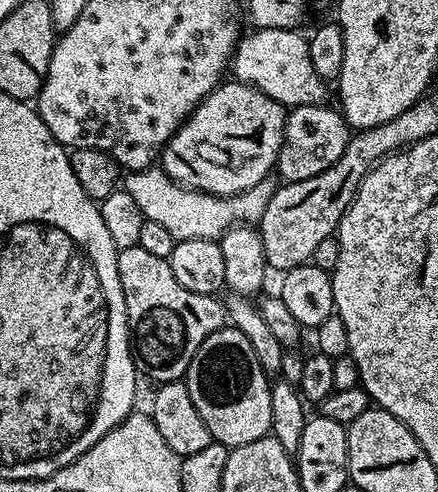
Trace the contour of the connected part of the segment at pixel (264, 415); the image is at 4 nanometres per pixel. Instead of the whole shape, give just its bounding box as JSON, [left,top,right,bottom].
[185,327,273,447]

